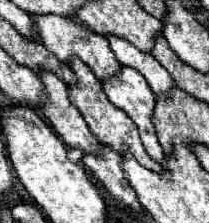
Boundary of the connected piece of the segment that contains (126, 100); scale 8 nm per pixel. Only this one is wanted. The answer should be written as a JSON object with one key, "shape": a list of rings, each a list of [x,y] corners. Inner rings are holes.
{"shape":[[[122,67],[122,71],[116,77],[112,77],[110,81],[104,81],[102,85],[104,85],[108,99],[138,125],[140,139],[142,139],[146,153],[154,161],[164,163],[166,157],[164,157],[162,145],[158,143],[156,129],[152,123],[156,97],[152,89],[148,87],[146,79],[136,69]]]}

